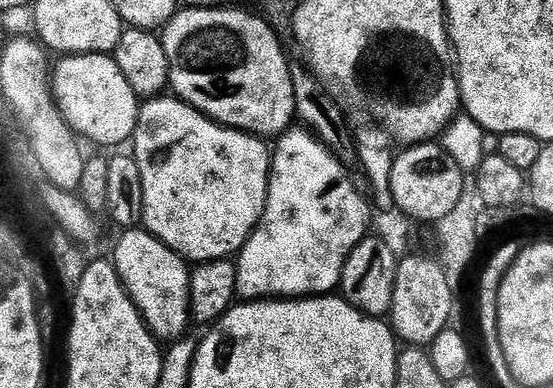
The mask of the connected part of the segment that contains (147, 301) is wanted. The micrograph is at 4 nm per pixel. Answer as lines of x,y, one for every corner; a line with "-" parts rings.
143,227
125,231
116,244
116,253
110,256
120,275
129,298
147,322
153,336
164,342
175,342
190,328
190,264
170,246

